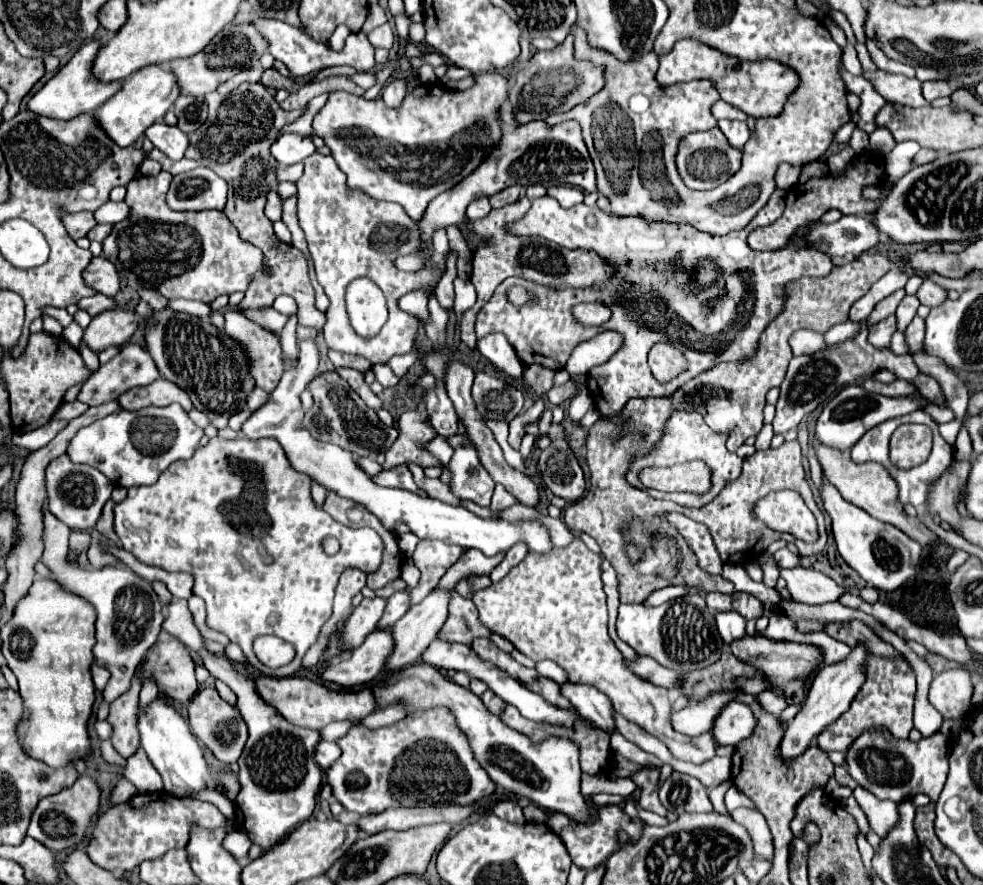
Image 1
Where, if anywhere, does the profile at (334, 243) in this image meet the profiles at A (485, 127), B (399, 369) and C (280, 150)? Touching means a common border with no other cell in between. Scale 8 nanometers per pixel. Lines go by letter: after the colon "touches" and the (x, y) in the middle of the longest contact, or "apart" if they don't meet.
A: touches (369, 195)
B: touches (399, 354)
C: touches (308, 155)

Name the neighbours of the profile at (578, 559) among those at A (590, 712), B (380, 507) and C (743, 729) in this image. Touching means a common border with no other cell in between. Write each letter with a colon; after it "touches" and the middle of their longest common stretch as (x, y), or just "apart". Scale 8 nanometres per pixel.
A: touches (597, 689)
B: touches (540, 552)
C: touches (713, 737)

